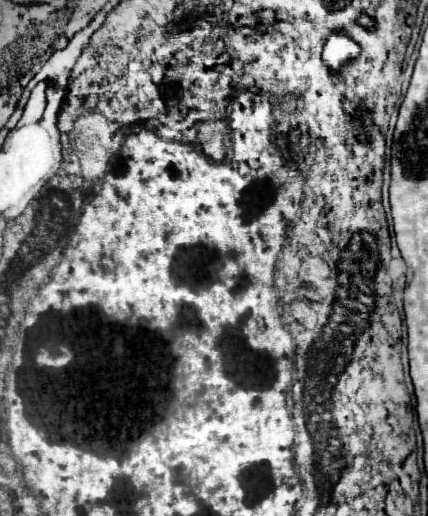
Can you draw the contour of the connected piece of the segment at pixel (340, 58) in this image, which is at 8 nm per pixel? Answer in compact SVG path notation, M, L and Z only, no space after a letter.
M337 32L327 38L323 48L323 60L327 62L329 68L337 70L341 64L349 62L351 58L357 58L359 52L361 52L361 46L351 36Z

